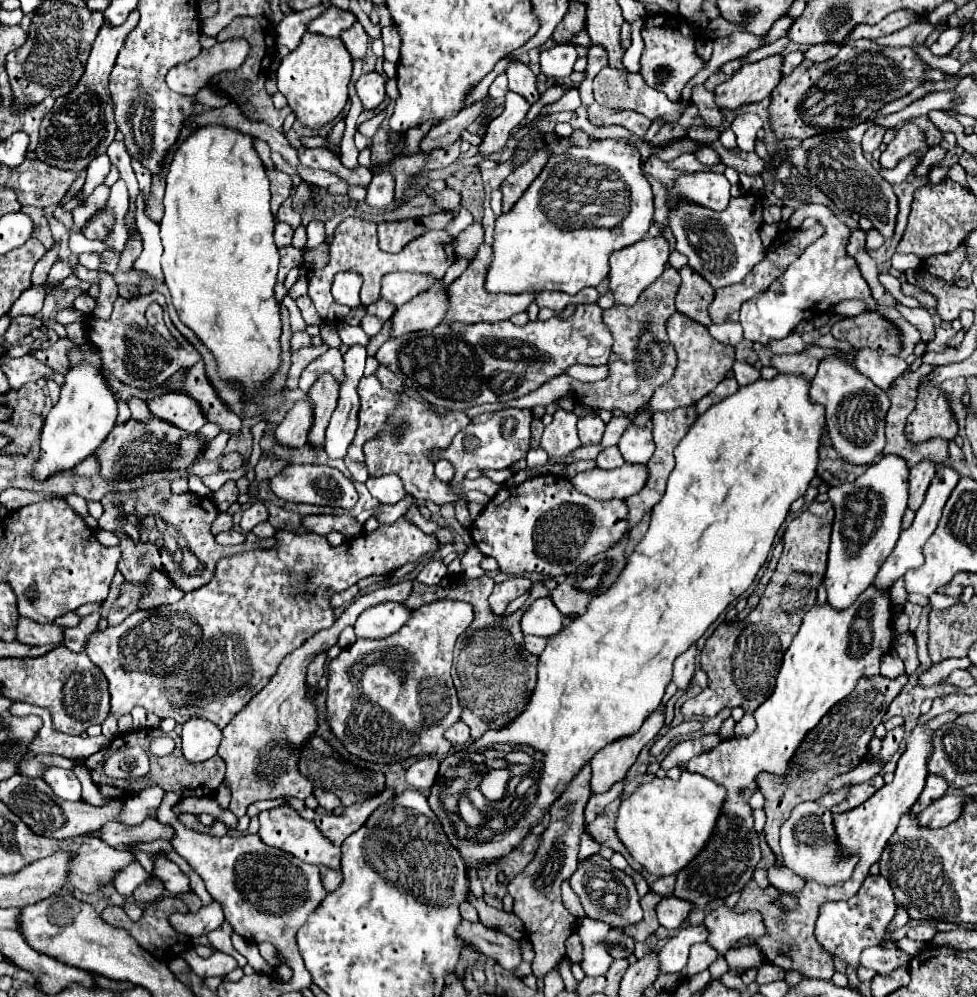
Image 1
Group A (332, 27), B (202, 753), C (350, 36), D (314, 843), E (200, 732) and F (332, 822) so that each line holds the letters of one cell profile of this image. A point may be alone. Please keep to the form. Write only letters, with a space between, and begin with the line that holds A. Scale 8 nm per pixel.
A
B E
C
D
F

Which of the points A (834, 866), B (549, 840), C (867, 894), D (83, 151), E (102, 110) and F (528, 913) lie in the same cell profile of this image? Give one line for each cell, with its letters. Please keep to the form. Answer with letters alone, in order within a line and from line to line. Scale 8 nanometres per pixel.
A
B F
C
D E

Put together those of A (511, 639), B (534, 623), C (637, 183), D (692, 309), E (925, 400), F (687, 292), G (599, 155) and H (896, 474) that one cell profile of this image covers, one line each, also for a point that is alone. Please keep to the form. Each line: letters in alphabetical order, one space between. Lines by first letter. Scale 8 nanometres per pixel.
A
B
C G
D F
E
H

